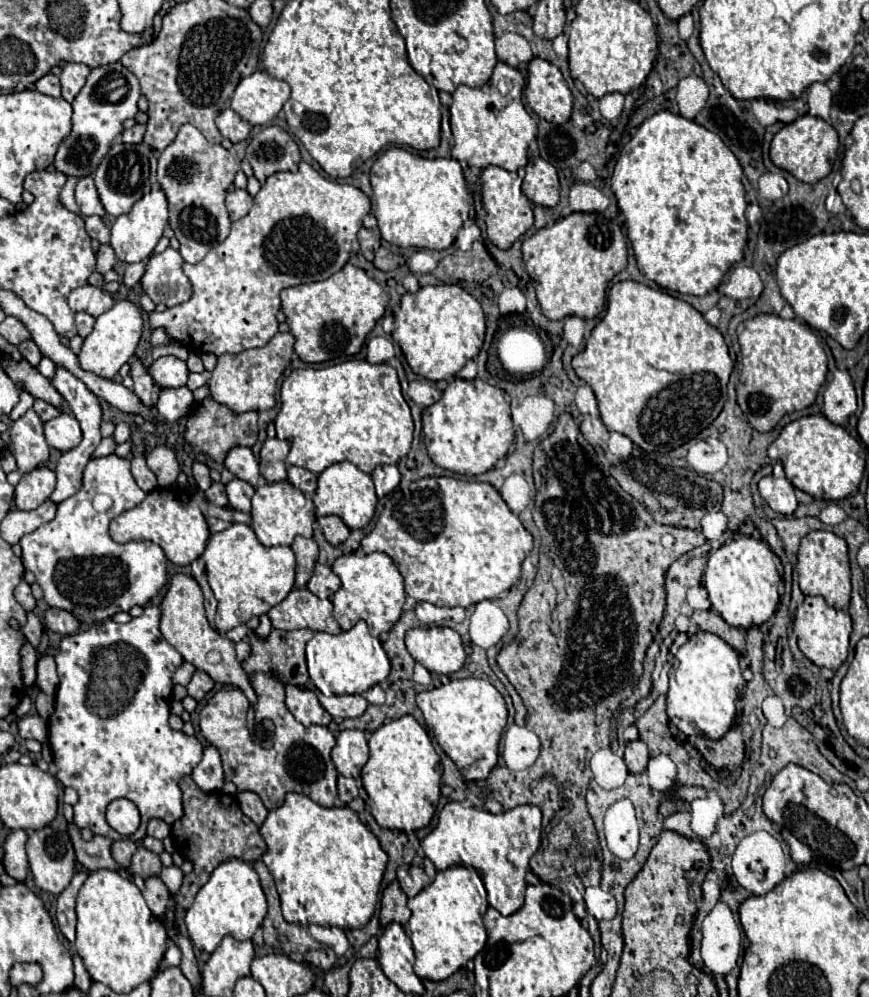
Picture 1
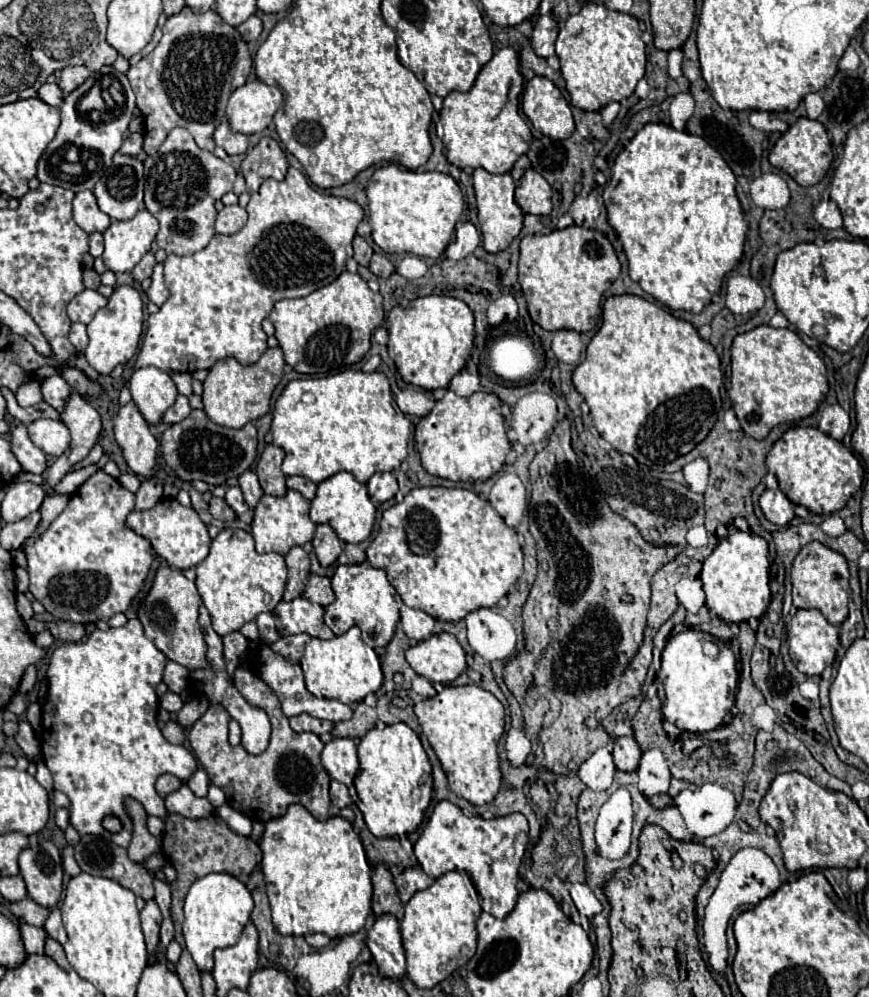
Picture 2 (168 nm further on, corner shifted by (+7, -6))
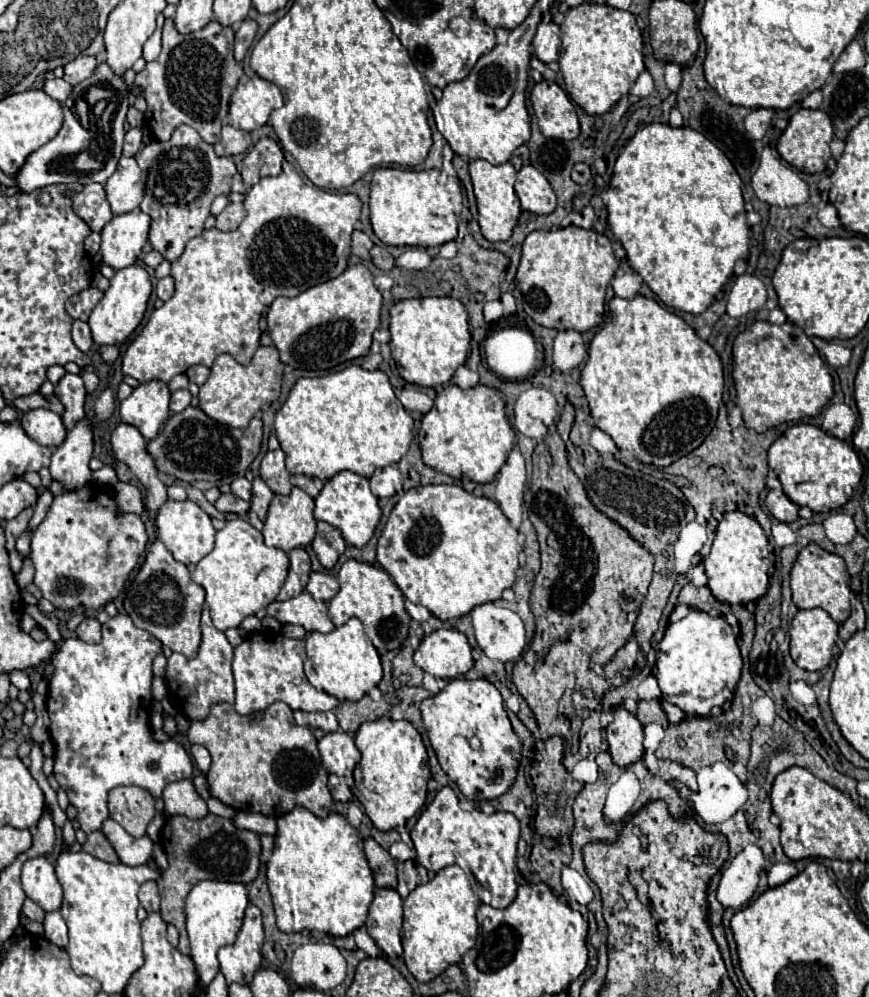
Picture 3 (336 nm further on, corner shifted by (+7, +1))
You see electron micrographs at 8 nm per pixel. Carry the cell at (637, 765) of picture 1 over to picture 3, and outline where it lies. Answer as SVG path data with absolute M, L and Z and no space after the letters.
M611 707L613 721L605 727L609 755L615 765L629 767L643 757L643 725L625 707Z

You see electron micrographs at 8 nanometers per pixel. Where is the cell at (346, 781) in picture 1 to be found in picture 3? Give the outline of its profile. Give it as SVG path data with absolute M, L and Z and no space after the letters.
M330 774L328 777L328 788L335 801L343 801L343 803L347 803L349 799L353 798L351 789L346 782L343 781L343 777Z

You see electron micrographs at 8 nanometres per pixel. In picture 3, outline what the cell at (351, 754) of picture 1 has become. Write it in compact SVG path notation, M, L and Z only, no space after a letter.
M343 731L325 733L319 741L319 753L323 769L339 777L351 777L355 765L361 759L361 753L355 747L353 739Z

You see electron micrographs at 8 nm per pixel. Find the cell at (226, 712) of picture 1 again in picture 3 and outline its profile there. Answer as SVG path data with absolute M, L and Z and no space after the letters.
M275 701L261 713L261 719L239 715L225 703L213 705L205 721L191 721L187 737L189 743L203 745L211 753L209 791L227 807L269 817L281 817L295 807L305 807L317 817L329 815L333 797L327 789L327 771L321 767L317 739L311 729L295 723L287 703Z

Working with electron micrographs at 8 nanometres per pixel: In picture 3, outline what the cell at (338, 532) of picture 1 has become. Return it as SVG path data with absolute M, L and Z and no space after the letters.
M323 521L317 523L317 535L313 539L313 551L325 569L335 567L335 563L339 561L345 547L347 547L345 539L341 537L341 533L333 525L323 523Z

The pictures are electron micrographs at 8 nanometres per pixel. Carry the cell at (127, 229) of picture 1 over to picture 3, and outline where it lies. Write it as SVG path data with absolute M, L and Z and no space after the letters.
M141 209L115 215L101 231L101 257L109 267L123 269L133 265L147 243L151 217Z

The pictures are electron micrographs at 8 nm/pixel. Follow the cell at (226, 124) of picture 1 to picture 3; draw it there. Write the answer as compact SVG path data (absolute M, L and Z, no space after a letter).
M225 125L221 129L221 143L225 145L225 155L239 155L251 147L251 135L247 131Z

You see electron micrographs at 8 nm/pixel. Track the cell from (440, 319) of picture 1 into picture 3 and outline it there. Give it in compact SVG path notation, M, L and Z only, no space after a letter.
M425 297L425 299L405 299L391 307L391 353L395 363L401 369L401 377L409 383L421 385L421 387L435 387L447 383L455 369L465 363L469 353L469 317L461 301L453 297Z

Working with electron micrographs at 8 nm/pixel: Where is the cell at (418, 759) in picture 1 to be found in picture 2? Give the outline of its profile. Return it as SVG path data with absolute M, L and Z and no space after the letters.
M403 722L383 726L383 728L373 728L361 738L359 762L361 762L361 768L354 778L354 786L360 801L358 808L371 834L377 838L389 838L389 836L405 836L405 834L415 832L425 816L425 810L429 808L431 792L433 792L431 764L429 764L425 748L421 746L419 736Z

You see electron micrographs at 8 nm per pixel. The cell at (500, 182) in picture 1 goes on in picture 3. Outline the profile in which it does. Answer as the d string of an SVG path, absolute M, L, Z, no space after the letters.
M475 159L469 163L469 175L473 181L473 189L475 189L475 199L477 199L477 209L479 209L479 225L481 225L483 237L491 243L507 241L511 237L511 231L521 213L519 199L513 191L517 171L513 169L513 165L509 161L503 165L491 165L485 159Z

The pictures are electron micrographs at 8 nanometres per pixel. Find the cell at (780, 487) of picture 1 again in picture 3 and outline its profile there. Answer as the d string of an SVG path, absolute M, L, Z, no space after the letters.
M781 489L769 491L765 505L767 505L769 513L781 523L793 523L799 519L799 507Z

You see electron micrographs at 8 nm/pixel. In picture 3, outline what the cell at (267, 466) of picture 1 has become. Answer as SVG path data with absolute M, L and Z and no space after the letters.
M281 449L277 451L269 451L263 461L261 461L261 479L269 485L269 489L273 493L279 495L289 495L289 491L293 489L291 485L291 475L285 469L285 453Z

